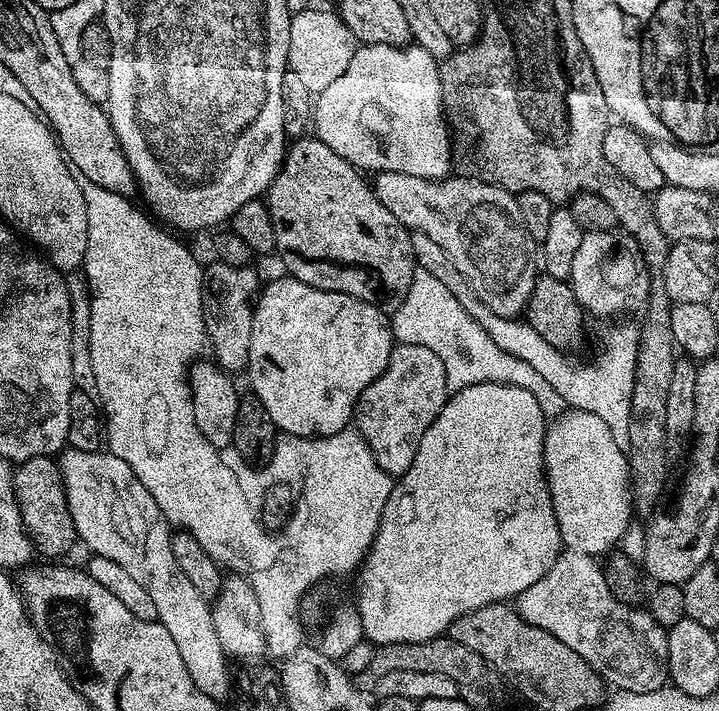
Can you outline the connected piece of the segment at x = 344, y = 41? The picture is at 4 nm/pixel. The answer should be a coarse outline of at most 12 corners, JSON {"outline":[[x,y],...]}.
{"outline":[[335,11],[298,12],[288,68],[311,94],[342,78],[356,48]]}

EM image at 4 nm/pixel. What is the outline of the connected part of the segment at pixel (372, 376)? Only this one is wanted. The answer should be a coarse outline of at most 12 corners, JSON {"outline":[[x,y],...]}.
{"outline":[[281,275],[252,309],[251,391],[333,436],[386,370],[376,304]]}

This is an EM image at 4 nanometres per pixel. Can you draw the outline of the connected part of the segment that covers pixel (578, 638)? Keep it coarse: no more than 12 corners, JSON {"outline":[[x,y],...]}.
{"outline":[[561,551],[515,597],[613,689],[669,683],[668,634],[593,557]]}

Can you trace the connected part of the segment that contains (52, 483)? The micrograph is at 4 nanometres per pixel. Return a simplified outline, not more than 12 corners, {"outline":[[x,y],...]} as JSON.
{"outline":[[59,463],[15,465],[22,522],[39,555],[64,558],[78,537]]}

